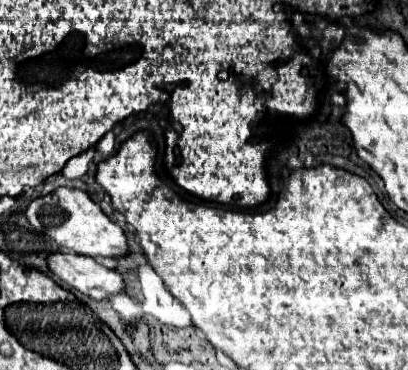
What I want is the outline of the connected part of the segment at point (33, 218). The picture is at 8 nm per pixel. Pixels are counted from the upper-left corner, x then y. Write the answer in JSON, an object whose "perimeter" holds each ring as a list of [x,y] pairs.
{"perimeter":[[[59,187],[53,193],[47,193],[43,197],[33,199],[27,209],[25,217],[31,223],[31,227],[43,235],[49,235],[57,245],[89,255],[89,257],[121,257],[127,253],[127,239],[123,229],[113,223],[97,203],[91,201],[91,197],[81,189],[71,187]]]}

